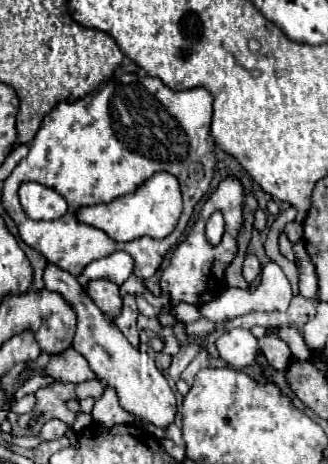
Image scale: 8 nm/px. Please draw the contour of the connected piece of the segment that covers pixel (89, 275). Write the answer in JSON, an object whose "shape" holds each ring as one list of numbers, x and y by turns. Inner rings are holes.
{"shape":[[115,251,107,257,91,261,83,273,77,277,81,287,85,289,89,281,93,279,109,279,117,285,123,285,123,281,133,273,133,259,125,251]]}

